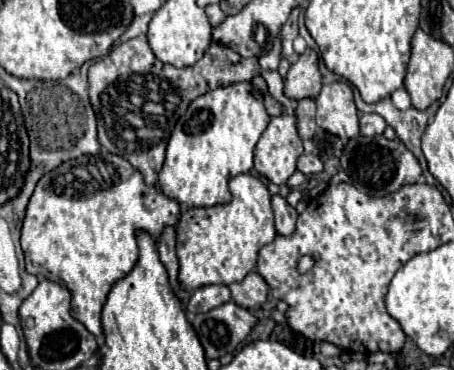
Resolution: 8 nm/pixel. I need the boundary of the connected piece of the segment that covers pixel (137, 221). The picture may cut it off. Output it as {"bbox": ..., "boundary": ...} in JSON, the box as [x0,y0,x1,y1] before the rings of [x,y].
{"bbox":[22,155,180,337],"boundary":[[[84,155],[46,173],[30,199],[22,225],[26,271],[62,283],[72,293],[72,317],[94,337],[102,337],[102,307],[112,285],[138,261],[138,231],[160,237],[160,229],[176,227],[180,203],[156,185],[146,185],[140,171],[120,155]]]}

